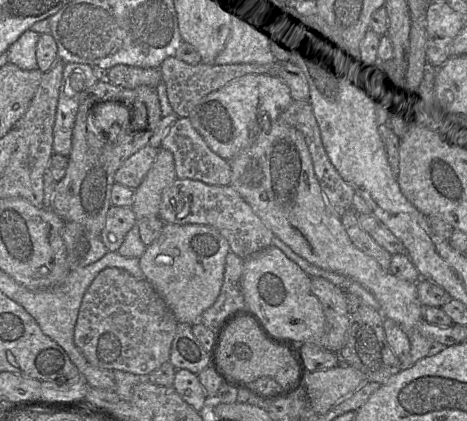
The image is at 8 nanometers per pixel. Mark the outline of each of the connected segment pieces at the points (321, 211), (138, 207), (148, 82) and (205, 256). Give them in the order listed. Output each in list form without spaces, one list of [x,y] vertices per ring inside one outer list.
[[[278,121],[272,122],[230,161],[230,165],[230,185],[280,240],[308,262],[361,284],[378,301],[383,316],[405,331],[411,346],[408,358],[401,363],[401,369],[409,368],[430,355],[436,344],[418,331],[418,324],[423,320],[423,306],[418,298],[416,283],[384,270],[373,257],[353,244],[341,218],[332,212],[324,197],[308,146],[300,131]]]
[[[159,148],[154,163],[142,183],[134,190],[131,208],[137,220],[159,215],[163,191],[176,177],[173,154],[167,149]]]
[[[117,64],[108,70],[108,81],[128,89],[138,86],[156,88],[162,79],[159,68],[141,68],[124,64]]]
[[[164,223],[159,236],[139,257],[139,265],[178,323],[196,324],[220,294],[229,252],[227,239],[212,226]]]

